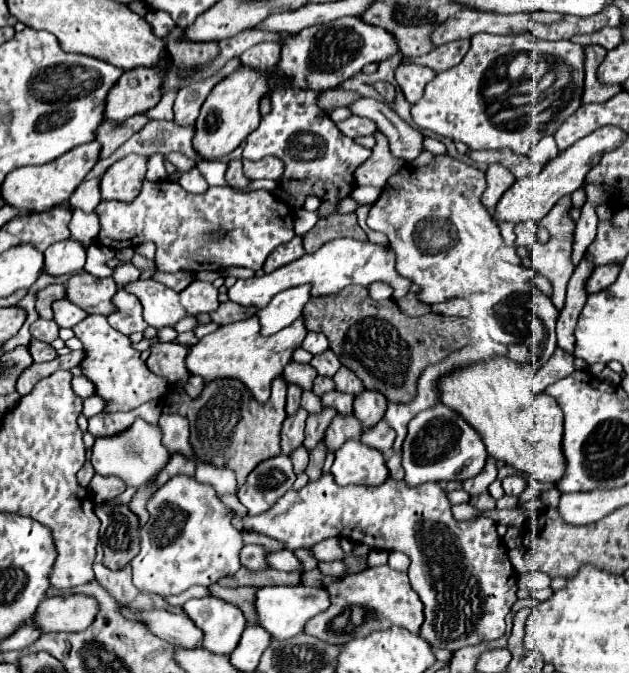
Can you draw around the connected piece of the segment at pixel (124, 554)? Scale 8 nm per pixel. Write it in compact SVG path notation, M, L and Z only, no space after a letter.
M103 505L95 509L95 515L101 519L99 539L105 553L103 565L119 571L139 553L137 515L133 515L127 505Z

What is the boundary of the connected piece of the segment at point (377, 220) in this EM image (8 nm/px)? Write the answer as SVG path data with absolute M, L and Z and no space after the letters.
M423 153L419 155L419 159L415 159L415 163L405 163L403 171L399 171L399 175L393 175L387 183L387 187L383 189L379 201L373 203L371 211L369 211L369 217L367 217L367 225L375 231L381 231L387 235L389 243L391 243L391 249L395 251L397 255L397 273L401 277L407 277L411 283L419 285L419 295L417 299L425 305L435 305L435 303L445 303L445 301L451 301L451 299L457 299L457 297L467 297L471 293L479 293L479 291L489 291L491 289L491 279L489 279L489 271L491 267L496 266L496 268L526 268L522 266L520 257L516 254L497 254L499 248L503 245L503 239L501 239L501 233L499 233L499 227L497 223L493 221L493 217L487 213L487 209L483 207L481 203L481 195L483 191L487 189L487 183L485 183L485 173L479 171L477 167L473 165L467 165L463 161L457 161L457 159L451 159L451 157L433 157L431 153Z

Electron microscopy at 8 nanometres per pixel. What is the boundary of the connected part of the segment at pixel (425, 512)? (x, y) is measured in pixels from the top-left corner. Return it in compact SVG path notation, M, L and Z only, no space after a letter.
M321 475L315 483L307 483L301 491L289 489L279 501L259 515L237 515L231 519L237 531L255 531L277 539L287 551L299 547L313 547L315 543L329 537L347 537L351 543L363 543L371 549L383 551L401 551L411 559L409 581L413 591L423 603L425 621L419 635L433 649L457 651L467 645L481 641L499 639L505 633L505 615L511 611L511 605L517 601L517 575L507 559L503 541L495 531L495 521L491 523L459 523L451 515L451 503L445 497L445 491L437 483L423 483L409 487L387 479L379 487L339 487L333 481L333 475Z

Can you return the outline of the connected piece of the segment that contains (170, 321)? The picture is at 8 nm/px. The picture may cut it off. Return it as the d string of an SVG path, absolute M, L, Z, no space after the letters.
M137 279L123 285L123 289L141 301L143 317L155 329L165 325L173 327L179 319L185 317L185 311L179 307L179 295L163 283L153 279Z

